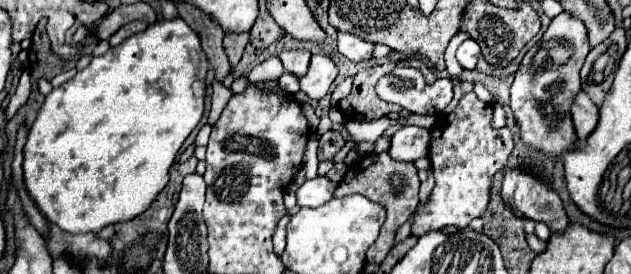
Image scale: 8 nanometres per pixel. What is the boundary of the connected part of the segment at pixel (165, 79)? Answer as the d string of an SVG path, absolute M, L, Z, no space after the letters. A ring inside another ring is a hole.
M178 16L172 20L166 20L166 18L158 20L158 22L150 24L144 32L132 34L122 44L110 48L104 56L92 58L92 62L84 70L80 70L72 80L68 80L60 88L54 88L46 96L34 124L30 126L28 140L24 146L24 184L26 184L26 190L30 192L32 200L36 202L36 206L42 210L44 218L48 222L56 224L64 232L84 234L84 232L100 232L108 224L126 222L126 220L142 214L142 210L146 210L146 206L150 206L150 202L156 198L156 194L166 186L168 170L170 170L180 146L184 144L184 140L190 136L190 132L198 126L198 122L202 118L204 96L206 96L204 80L206 80L208 68L210 68L210 62L208 62L206 52L202 50L200 36Z

